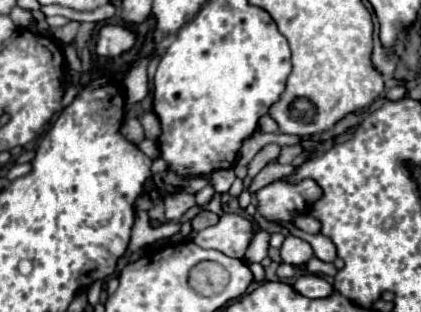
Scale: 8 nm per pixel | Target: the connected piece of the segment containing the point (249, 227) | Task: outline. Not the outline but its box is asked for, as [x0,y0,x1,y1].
[194,213,259,259]

